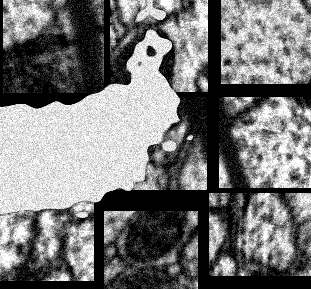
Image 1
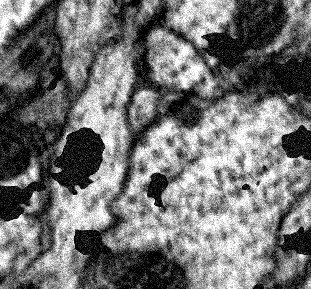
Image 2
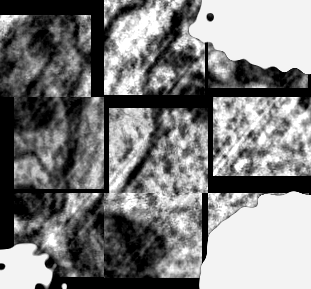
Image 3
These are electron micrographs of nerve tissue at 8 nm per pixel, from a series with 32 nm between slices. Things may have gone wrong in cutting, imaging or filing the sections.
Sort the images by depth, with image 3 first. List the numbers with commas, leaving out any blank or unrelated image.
3, 2, 1

